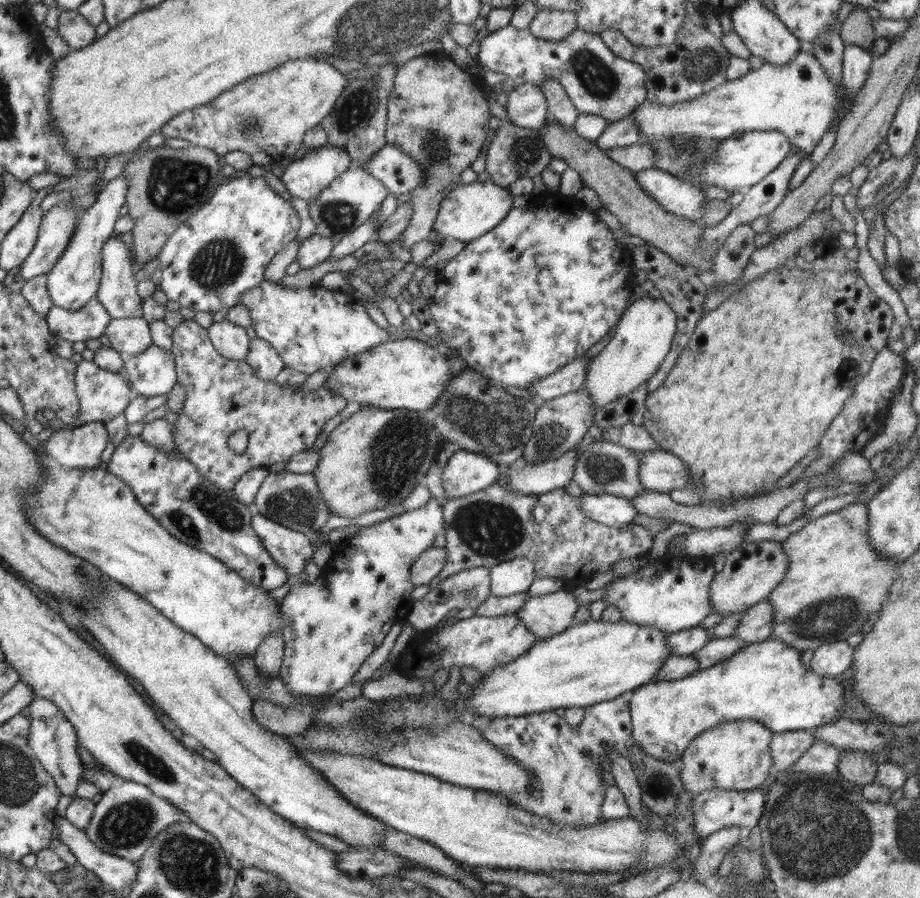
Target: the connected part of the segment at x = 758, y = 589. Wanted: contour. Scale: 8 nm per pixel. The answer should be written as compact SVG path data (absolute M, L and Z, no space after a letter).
M764 540L764 542L747 543L744 541L730 554L727 554L724 569L715 573L709 590L709 602L713 612L728 616L746 611L768 595L782 582L788 568L788 558L784 554L781 542Z

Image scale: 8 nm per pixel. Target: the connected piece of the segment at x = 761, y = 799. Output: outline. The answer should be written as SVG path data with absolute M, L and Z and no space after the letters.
M763 788L745 791L712 789L695 793L693 798L694 828L699 838L705 839L709 834L726 826L740 826L749 831L756 827L764 812L765 793Z

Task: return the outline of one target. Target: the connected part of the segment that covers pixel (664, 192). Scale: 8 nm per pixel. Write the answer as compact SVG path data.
M656 168L634 172L636 182L663 206L664 210L703 223L703 204L705 193L696 185Z

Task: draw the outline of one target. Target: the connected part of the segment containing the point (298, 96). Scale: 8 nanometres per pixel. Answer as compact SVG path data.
M302 58L288 61L269 72L246 79L231 90L218 95L208 104L177 114L163 124L158 131L165 137L181 138L187 140L190 145L208 148L218 156L240 150L251 157L254 165L264 170L271 170L275 166L290 163L302 154L305 150L305 134L311 128L320 125L321 120L331 113L335 101L348 86L350 81L346 79L345 74L346 72L340 72L325 60Z

